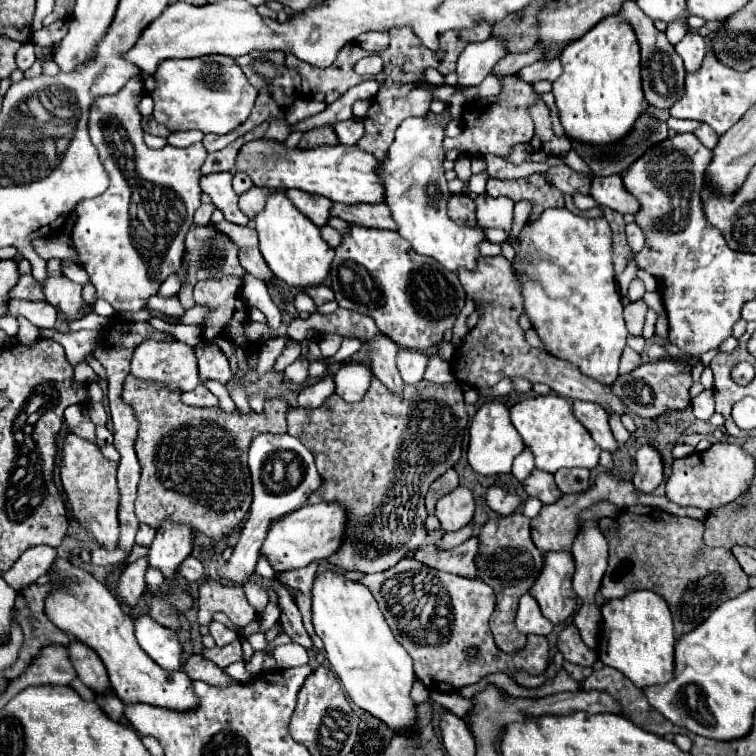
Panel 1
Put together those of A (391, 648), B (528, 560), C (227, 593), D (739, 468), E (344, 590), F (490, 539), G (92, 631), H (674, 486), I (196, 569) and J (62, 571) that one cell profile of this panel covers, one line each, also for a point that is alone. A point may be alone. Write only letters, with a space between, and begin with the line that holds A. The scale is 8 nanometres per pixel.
A E
B F
C
D H
G J
I

